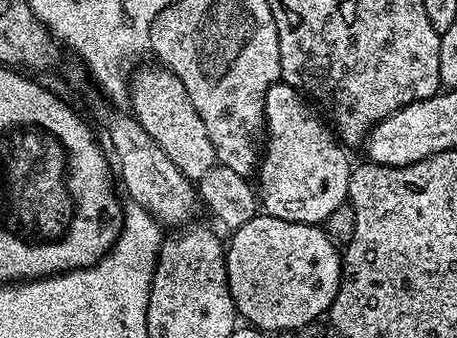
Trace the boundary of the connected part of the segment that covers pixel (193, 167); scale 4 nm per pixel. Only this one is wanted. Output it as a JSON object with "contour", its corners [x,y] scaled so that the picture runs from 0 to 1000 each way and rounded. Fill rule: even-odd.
{"contour":[[[350,189],[330,192],[315,195],[309,207],[291,204],[287,210],[289,317],[284,317],[284,334],[300,361],[311,367],[315,388],[341,417],[346,438],[354,438],[354,450],[363,450],[363,462],[372,462],[372,476],[381,485],[381,497],[389,497],[389,509],[398,509],[409,527],[433,533],[442,521],[451,521],[451,509],[460,509],[460,497],[477,488],[473,441],[468,426],[460,426],[451,367],[442,367],[442,343],[433,343],[433,331],[425,331],[425,308],[416,308],[416,284],[407,284],[407,260],[398,260],[398,237],[389,237],[389,225],[379,207]]]}

